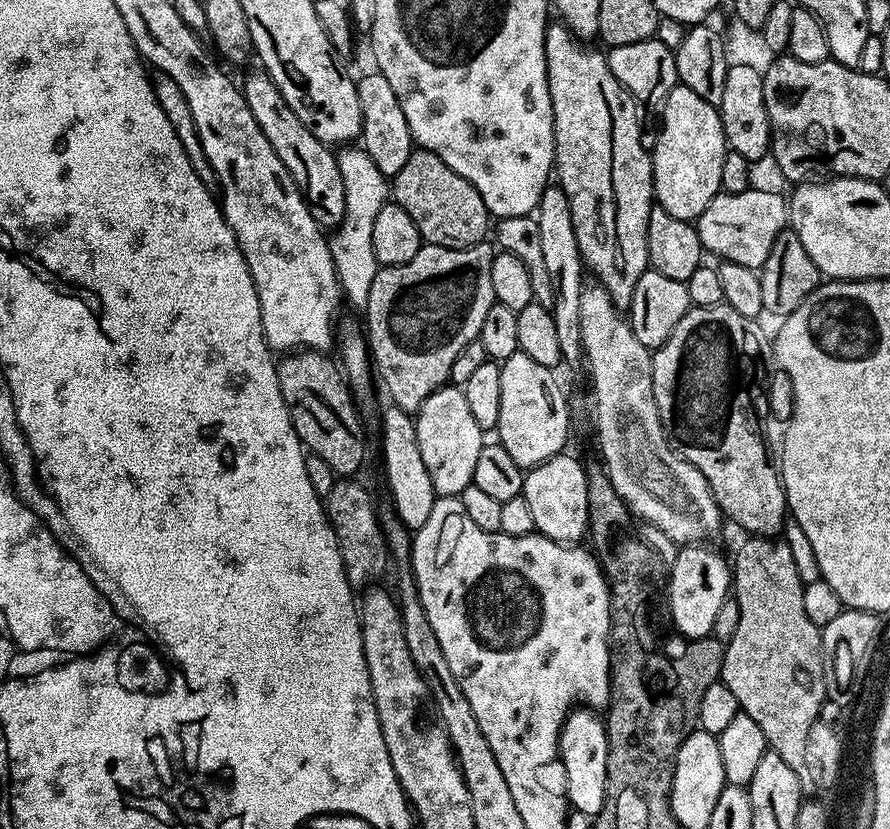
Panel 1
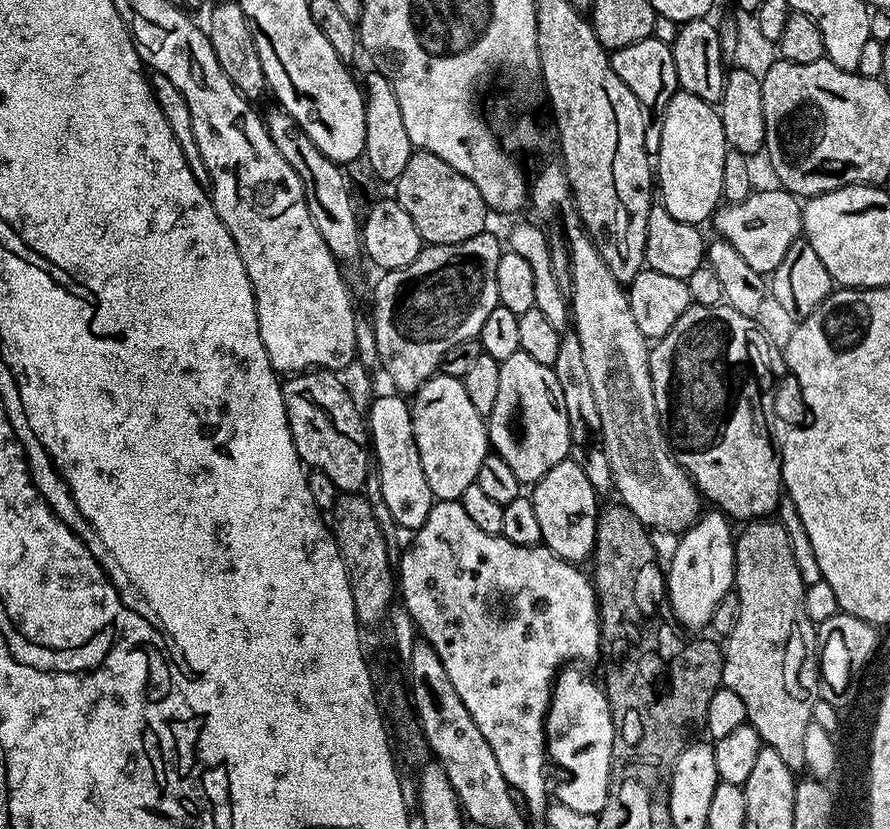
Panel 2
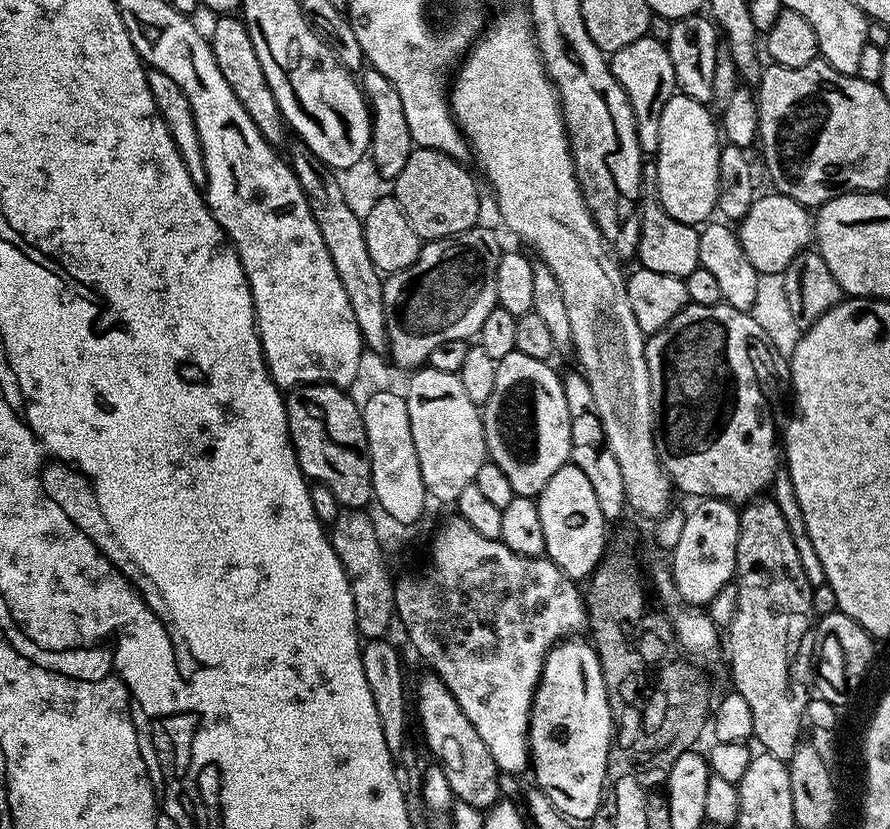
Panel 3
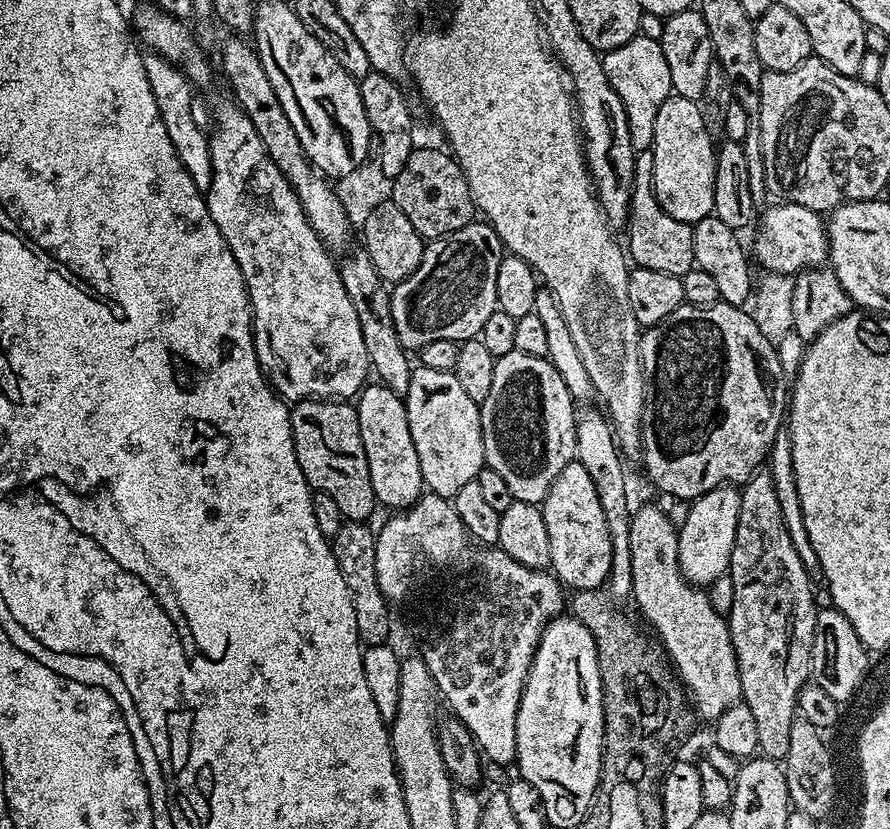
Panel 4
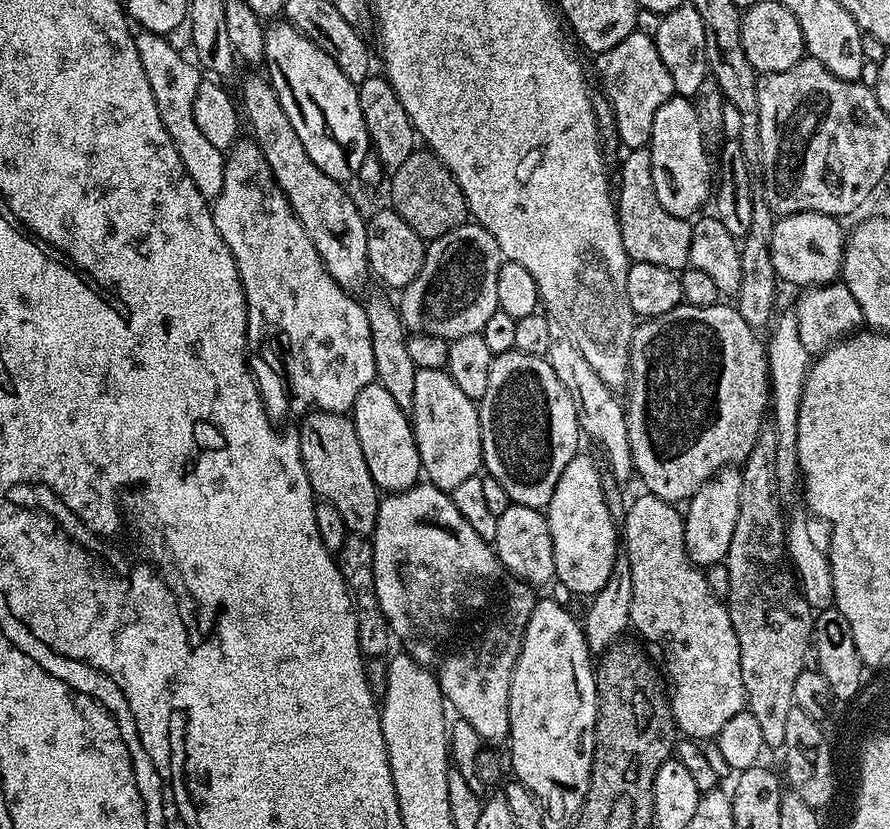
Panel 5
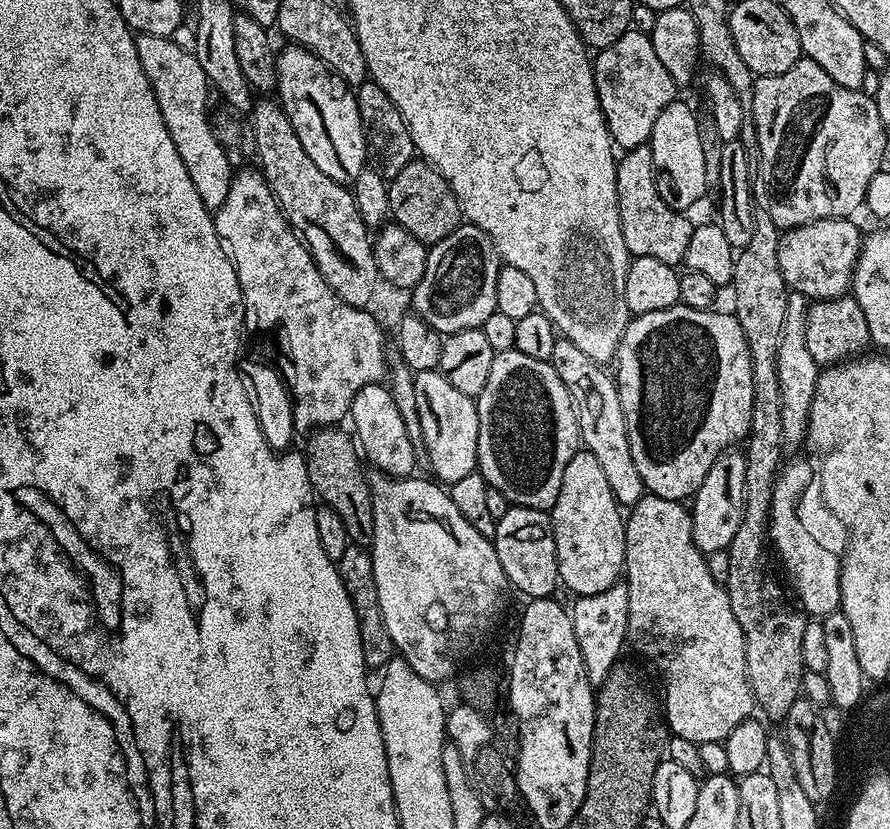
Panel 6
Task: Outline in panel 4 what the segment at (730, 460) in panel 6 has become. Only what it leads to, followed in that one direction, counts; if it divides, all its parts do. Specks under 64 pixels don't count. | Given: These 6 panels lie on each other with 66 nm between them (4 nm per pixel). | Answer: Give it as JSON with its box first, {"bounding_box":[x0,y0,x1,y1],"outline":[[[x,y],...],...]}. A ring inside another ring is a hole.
{"bounding_box":[678,487,740,586],"outline":[[[735,487],[715,488],[688,505],[686,522],[678,525],[678,562],[682,574],[691,584],[709,586],[727,573],[730,554],[734,550],[734,534],[738,530],[740,493]]]}

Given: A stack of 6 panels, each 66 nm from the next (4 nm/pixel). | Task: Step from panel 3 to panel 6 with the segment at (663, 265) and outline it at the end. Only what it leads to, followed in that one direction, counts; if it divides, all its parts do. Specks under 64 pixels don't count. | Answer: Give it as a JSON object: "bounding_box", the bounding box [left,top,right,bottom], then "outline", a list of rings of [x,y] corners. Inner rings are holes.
{"bounding_box":[616,144,693,266],"outline":[[[648,144],[627,149],[616,162],[616,189],[618,190],[618,218],[622,238],[629,257],[658,258],[658,262],[676,266],[683,261],[686,246],[690,246],[693,221],[688,221],[683,211],[662,202],[658,194],[654,158]]]}

